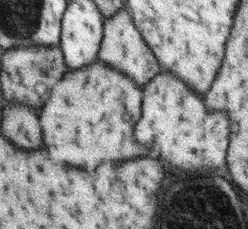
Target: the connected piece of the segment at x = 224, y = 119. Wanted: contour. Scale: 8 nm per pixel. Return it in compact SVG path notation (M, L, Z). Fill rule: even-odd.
M168 71L156 75L156 79L152 79L148 87L144 87L144 119L140 119L140 127L136 127L136 139L140 139L140 143L148 147L152 143L158 143L160 157L172 163L174 167L180 167L186 171L202 169L202 167L208 167L208 169L226 167L228 127L230 127L230 121L224 111L204 109L202 97L196 95L184 81L176 79ZM168 139L174 139L176 145L166 145Z

